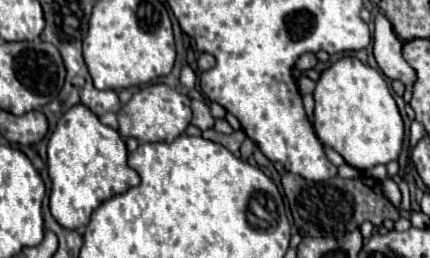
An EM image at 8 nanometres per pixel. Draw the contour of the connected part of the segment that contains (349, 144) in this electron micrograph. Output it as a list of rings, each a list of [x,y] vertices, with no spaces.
[[[345,56],[321,74],[313,96],[315,132],[319,140],[339,152],[349,166],[369,170],[377,164],[389,164],[399,158],[403,150],[405,126],[397,104],[377,70],[357,58]]]

